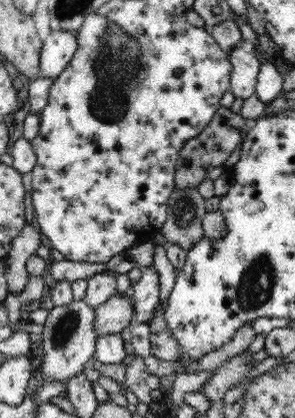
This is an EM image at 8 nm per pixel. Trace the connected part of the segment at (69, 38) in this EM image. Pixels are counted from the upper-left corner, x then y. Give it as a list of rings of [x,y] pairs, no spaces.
[[[55,30],[51,32],[41,50],[41,72],[39,80],[57,80],[61,72],[69,66],[77,52],[77,34]]]

